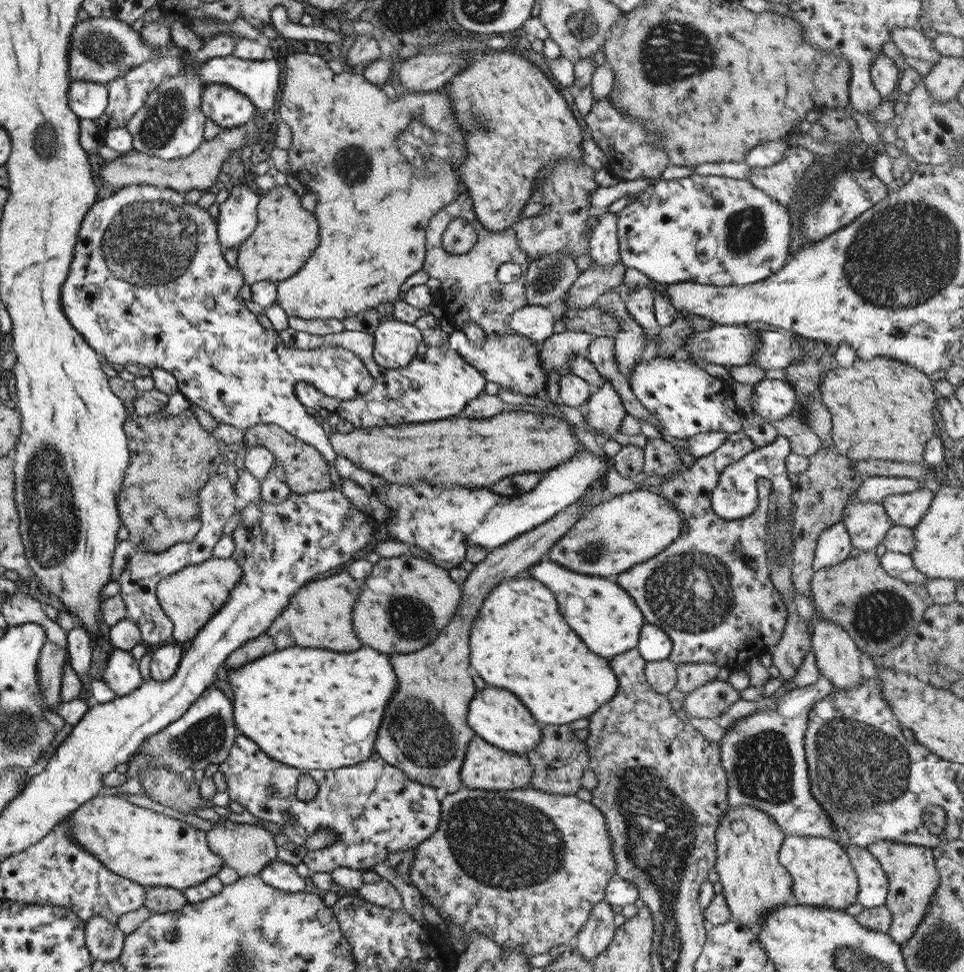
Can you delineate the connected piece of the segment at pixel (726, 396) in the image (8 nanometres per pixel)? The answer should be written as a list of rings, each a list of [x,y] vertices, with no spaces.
[[[679,356],[640,361],[632,371],[628,386],[647,414],[659,422],[658,432],[662,436],[685,440],[697,433],[731,434],[741,429],[741,414],[732,400],[731,385],[712,378]]]

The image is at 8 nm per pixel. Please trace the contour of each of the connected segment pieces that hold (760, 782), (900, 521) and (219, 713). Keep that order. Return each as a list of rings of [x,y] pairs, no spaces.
[[[817,676],[815,683],[801,688],[793,688],[785,691],[778,691],[777,701],[774,708],[757,710],[753,714],[739,717],[731,729],[726,729],[719,744],[719,764],[725,772],[727,782],[728,806],[753,806],[756,810],[767,814],[775,822],[779,831],[784,836],[812,836],[829,839],[833,842],[839,840],[836,833],[831,829],[830,821],[821,810],[821,806],[815,802],[815,798],[809,794],[809,778],[807,778],[807,763],[803,748],[803,737],[807,727],[807,713],[813,702],[826,697],[833,690],[829,679]]]
[[[921,488],[911,492],[885,496],[880,504],[893,525],[912,529],[925,514],[933,495],[931,490]]]
[[[213,684],[207,687],[179,720],[171,722],[145,738],[145,742],[137,748],[137,751],[127,763],[127,770],[124,773],[128,778],[141,777],[141,771],[147,769],[147,759],[153,765],[169,767],[177,774],[187,775],[194,770],[203,770],[209,764],[219,764],[227,757],[237,730],[233,726],[233,708],[229,698],[217,689]]]

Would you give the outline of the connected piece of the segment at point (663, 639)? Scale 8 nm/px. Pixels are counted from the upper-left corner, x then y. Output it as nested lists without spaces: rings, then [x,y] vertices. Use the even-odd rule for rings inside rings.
[[[645,623],[640,629],[636,649],[645,663],[665,660],[671,648],[669,637],[657,626]]]

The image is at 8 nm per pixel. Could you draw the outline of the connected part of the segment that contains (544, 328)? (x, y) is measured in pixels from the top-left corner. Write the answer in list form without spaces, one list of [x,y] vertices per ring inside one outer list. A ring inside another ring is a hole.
[[[525,305],[505,317],[509,329],[533,342],[543,342],[552,334],[553,316],[547,307]]]

